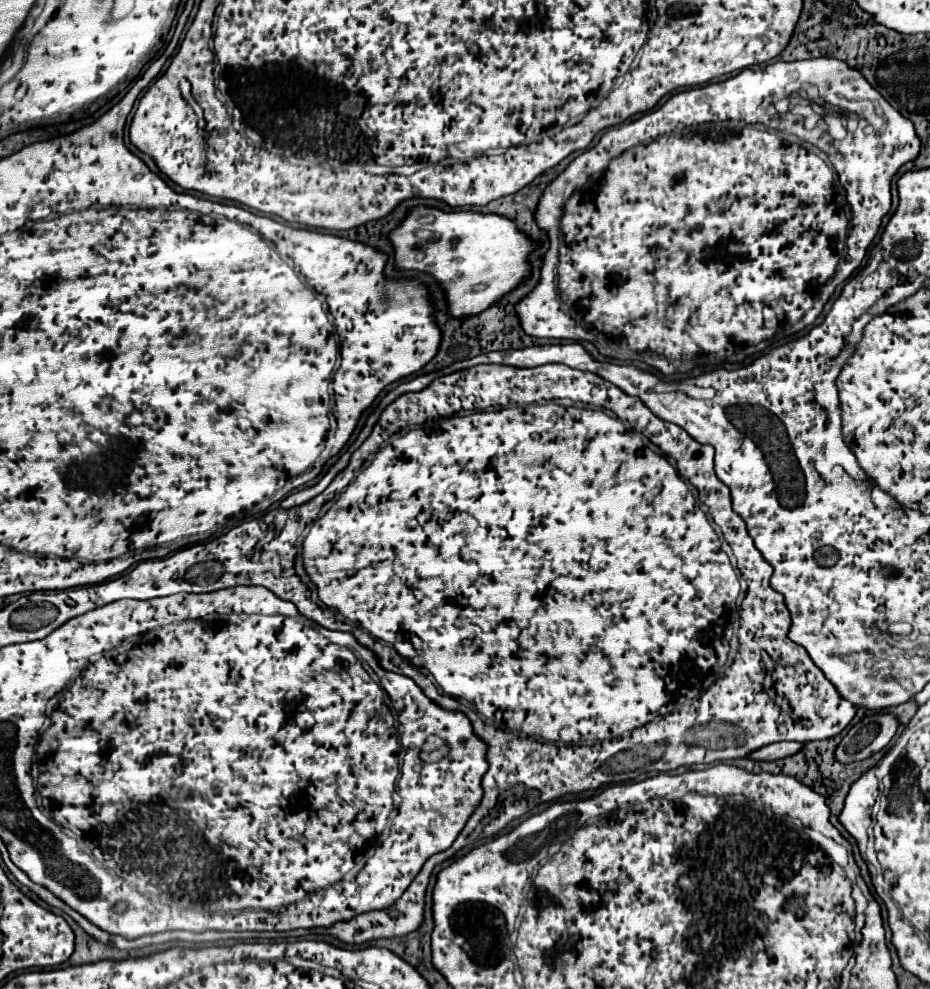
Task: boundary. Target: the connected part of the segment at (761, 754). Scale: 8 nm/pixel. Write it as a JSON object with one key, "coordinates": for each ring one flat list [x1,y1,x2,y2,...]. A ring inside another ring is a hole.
{"coordinates":[[783,741,783,743,771,743,765,745,753,753,749,753,747,757,753,761,775,761,781,757,789,757,793,755,797,749,801,749,801,743,793,743,793,741]]}

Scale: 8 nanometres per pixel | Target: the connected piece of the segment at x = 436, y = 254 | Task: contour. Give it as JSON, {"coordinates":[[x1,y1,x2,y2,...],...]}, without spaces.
{"coordinates":[[415,207,405,217,405,221,389,235,395,249,395,263,399,269,415,269,431,273,445,289,449,313,453,317,469,317,473,313,481,313,497,299,515,289,525,277,531,275,531,267,527,263,527,255,537,247,523,233,517,231,515,223,497,217,497,215,481,215,473,211,439,211,429,207]]}

